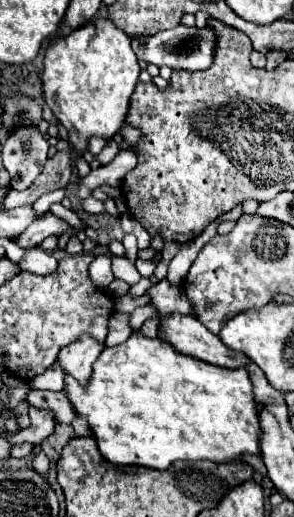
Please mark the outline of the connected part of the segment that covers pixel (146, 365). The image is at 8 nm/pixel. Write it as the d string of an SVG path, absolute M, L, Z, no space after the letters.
M133 333L125 343L115 345L115 347L105 347L103 353L97 357L97 361L93 364L93 375L87 387L81 387L73 377L65 379L65 391L69 395L69 401L75 405L75 411L83 417L87 417L89 427L93 429L97 447L101 451L101 455L111 461L113 465L143 465L143 467L151 467L151 469L159 469L165 471L173 461L199 461L199 459L207 459L213 463L227 463L233 459L239 459L243 453L251 453L251 455L261 455L259 449L259 437L263 433L261 425L259 425L259 409L257 409L257 401L255 401L255 393L253 393L253 385L251 385L251 377L247 377L245 369L221 369L217 365L205 363L201 359L195 357L187 357L177 353L171 345L167 345L165 341L161 341L159 337L155 339L147 339L141 333Z

